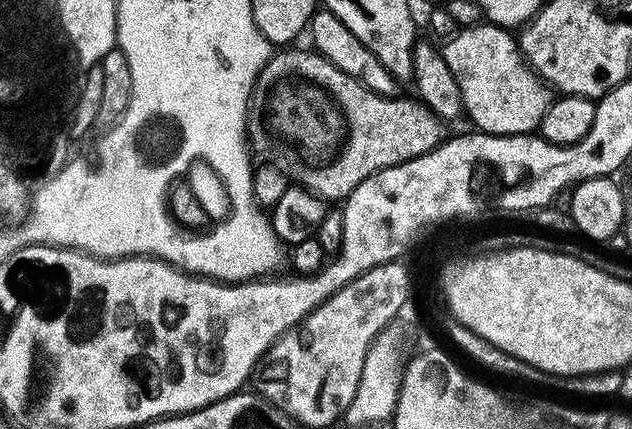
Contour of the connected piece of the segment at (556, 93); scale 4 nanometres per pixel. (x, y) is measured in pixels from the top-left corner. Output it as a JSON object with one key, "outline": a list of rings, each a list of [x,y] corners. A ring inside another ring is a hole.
{"outline":[[[476,26],[470,27],[468,30],[461,32],[462,36],[457,36],[449,44],[449,49],[444,49],[444,58],[447,62],[447,66],[450,67],[451,75],[455,78],[456,87],[459,89],[459,95],[461,97],[462,104],[462,115],[464,120],[466,119],[470,125],[468,127],[475,132],[484,132],[487,135],[495,136],[509,136],[509,135],[531,135],[533,133],[540,133],[541,123],[547,115],[547,112],[551,110],[551,106],[554,106],[563,96],[563,89],[560,84],[557,83],[553,77],[548,76],[545,73],[544,68],[537,63],[536,59],[532,58],[532,55],[528,52],[528,49],[525,49],[521,46],[517,38],[514,38],[512,35],[496,32],[495,29],[488,26]]]}

